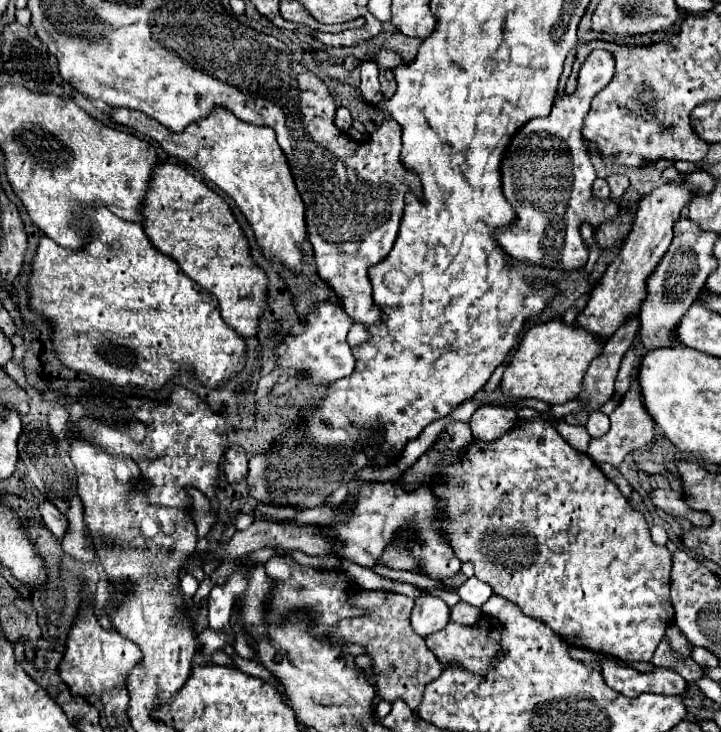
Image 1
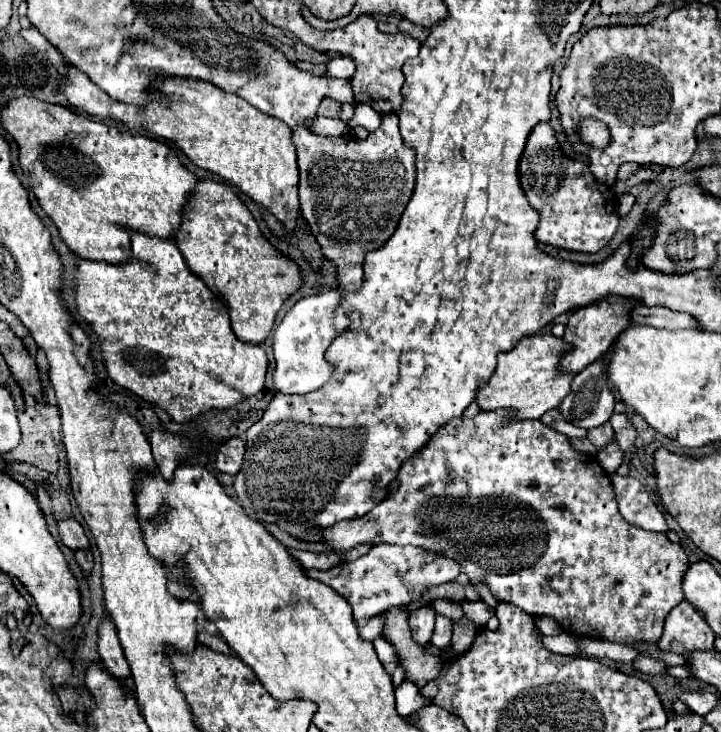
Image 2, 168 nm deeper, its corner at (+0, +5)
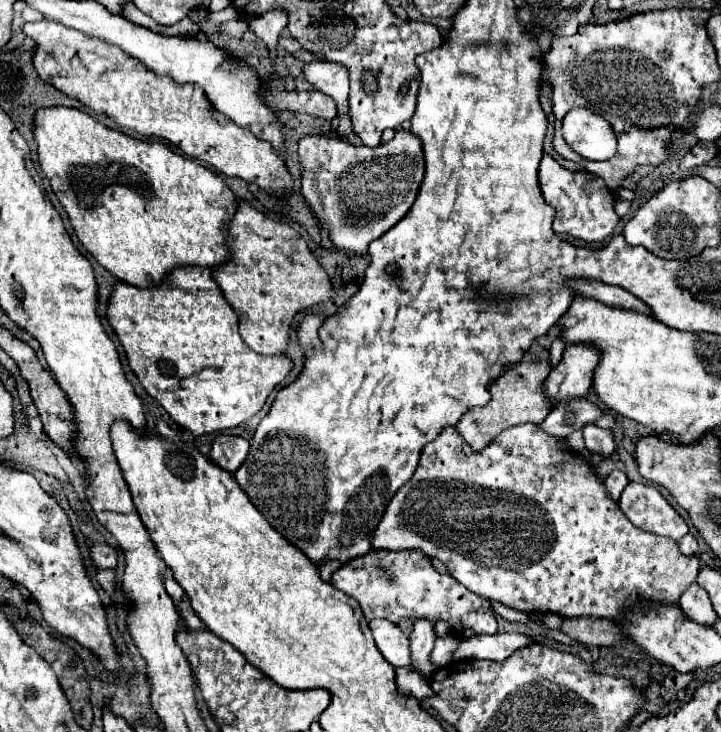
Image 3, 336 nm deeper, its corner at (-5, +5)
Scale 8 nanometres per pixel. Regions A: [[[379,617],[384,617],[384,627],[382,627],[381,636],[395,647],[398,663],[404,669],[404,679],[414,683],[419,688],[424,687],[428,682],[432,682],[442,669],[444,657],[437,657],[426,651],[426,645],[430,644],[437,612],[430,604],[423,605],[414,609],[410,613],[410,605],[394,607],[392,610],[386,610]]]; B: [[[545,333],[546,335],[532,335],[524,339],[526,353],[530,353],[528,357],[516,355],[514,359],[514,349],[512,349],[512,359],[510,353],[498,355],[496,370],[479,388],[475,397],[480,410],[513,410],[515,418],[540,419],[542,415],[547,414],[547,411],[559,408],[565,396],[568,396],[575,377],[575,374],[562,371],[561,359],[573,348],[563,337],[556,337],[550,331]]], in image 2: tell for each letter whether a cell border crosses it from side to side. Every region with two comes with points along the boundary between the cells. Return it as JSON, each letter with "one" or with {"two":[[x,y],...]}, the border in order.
{"A":{"two":[[410,613],[408,616],[408,626],[411,636],[421,645],[425,646]]},"B":"one"}

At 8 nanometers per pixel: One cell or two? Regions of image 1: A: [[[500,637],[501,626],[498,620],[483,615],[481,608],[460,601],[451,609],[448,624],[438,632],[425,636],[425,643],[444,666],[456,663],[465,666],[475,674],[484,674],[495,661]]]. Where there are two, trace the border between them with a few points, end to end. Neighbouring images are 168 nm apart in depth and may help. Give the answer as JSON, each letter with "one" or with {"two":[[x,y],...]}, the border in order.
{"A":{"two":[[482,614],[471,626],[464,626],[461,623],[450,621]]}}

